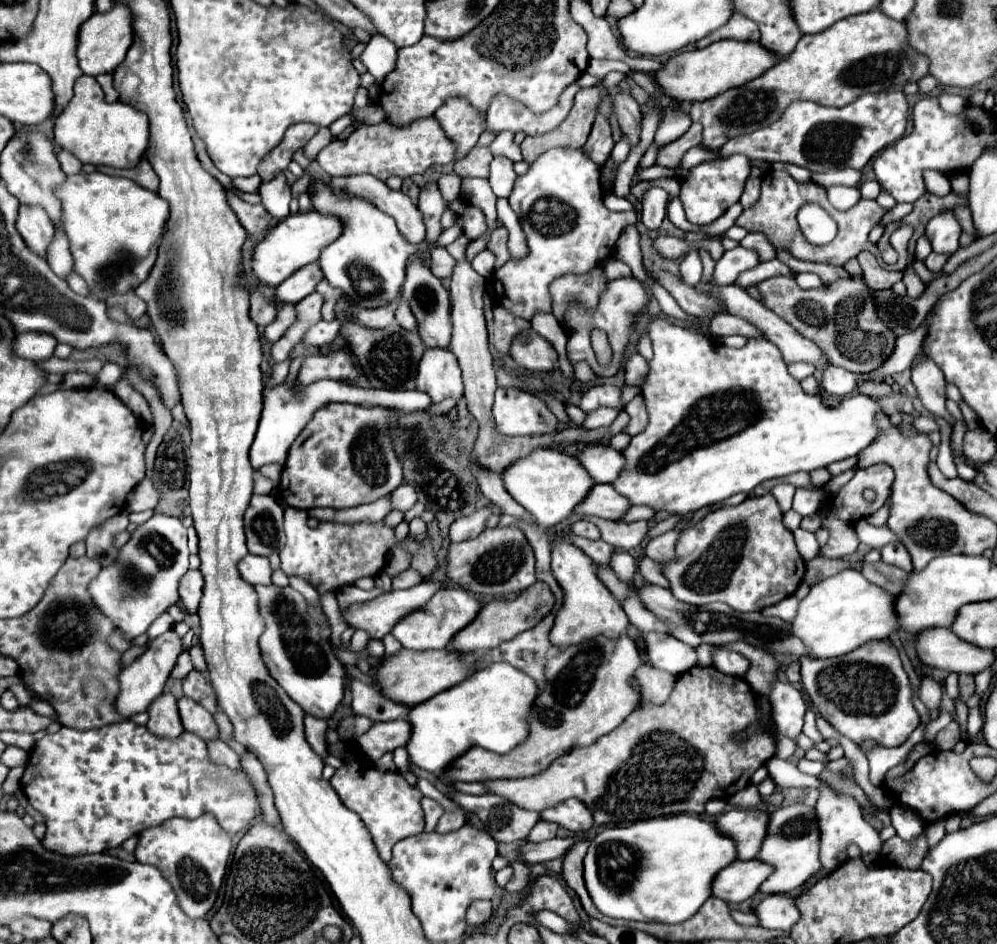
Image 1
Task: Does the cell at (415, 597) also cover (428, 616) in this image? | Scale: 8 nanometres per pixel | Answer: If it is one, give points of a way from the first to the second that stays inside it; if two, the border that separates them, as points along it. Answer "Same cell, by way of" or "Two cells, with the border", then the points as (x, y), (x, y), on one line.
Two cells, with the border (392, 633), (396, 624), (401, 622), (401, 619), (413, 614), (413, 611), (418, 611), (428, 606), (429, 601), (440, 590), (445, 590), (446, 587)

